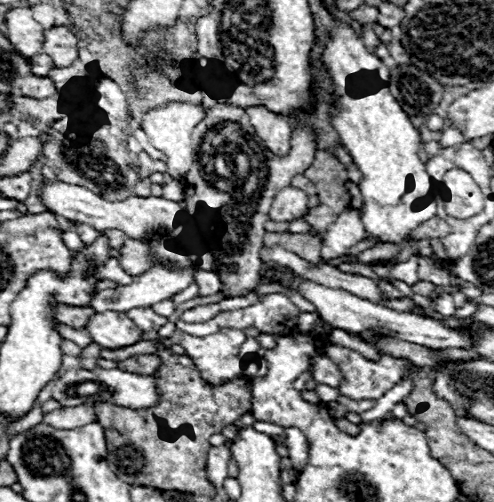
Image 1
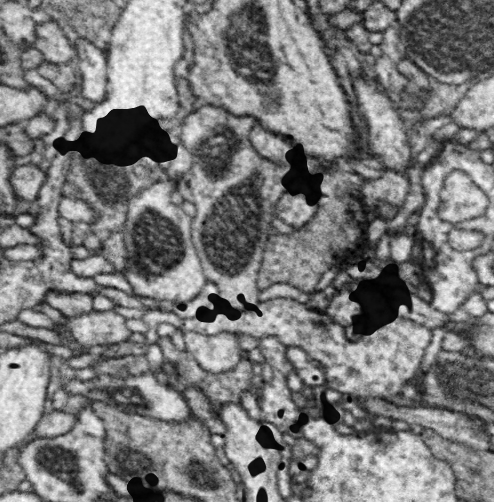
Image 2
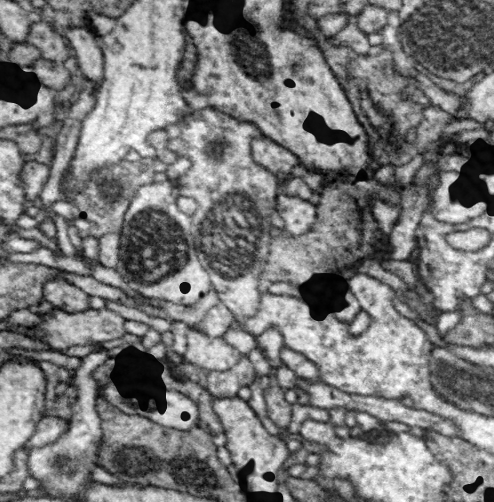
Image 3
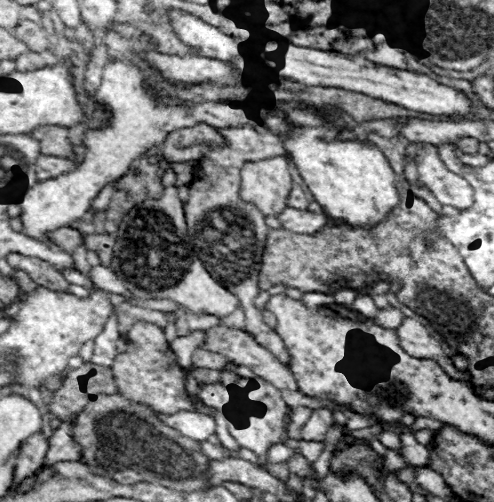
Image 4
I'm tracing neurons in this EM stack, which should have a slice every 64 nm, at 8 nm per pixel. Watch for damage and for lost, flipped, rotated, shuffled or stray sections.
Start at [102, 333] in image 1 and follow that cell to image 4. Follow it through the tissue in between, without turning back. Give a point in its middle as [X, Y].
[52, 326]

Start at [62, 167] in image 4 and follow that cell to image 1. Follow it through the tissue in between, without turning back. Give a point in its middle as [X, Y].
[19, 189]

